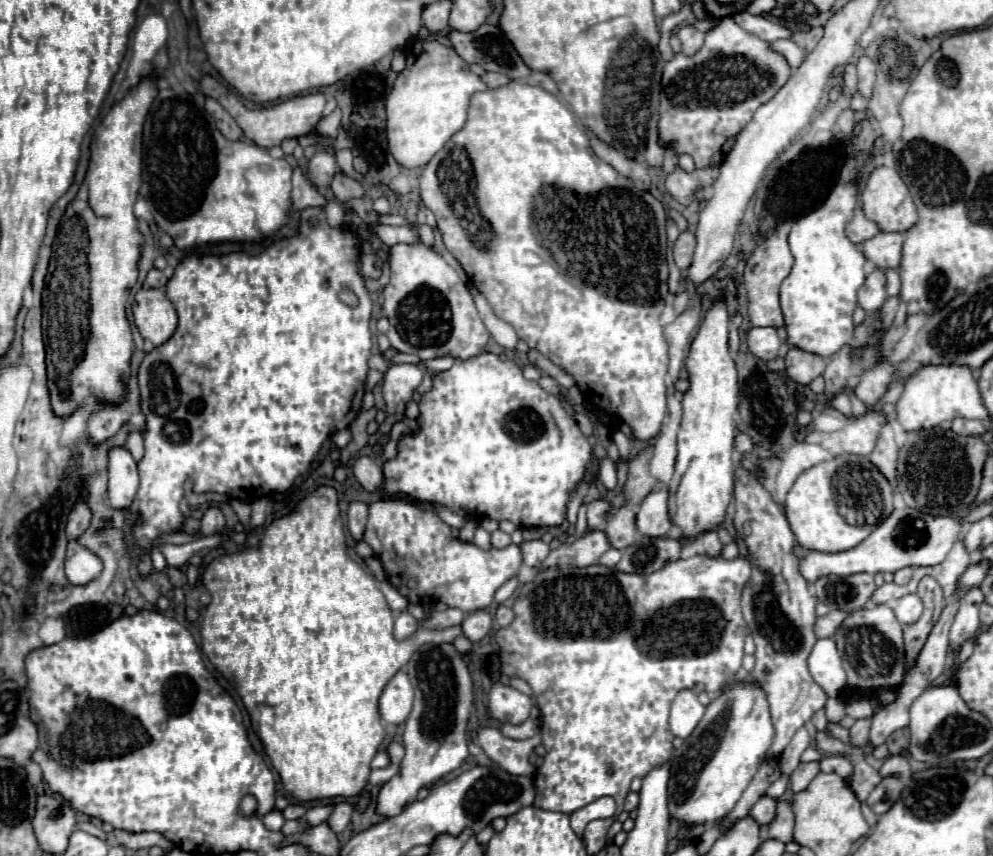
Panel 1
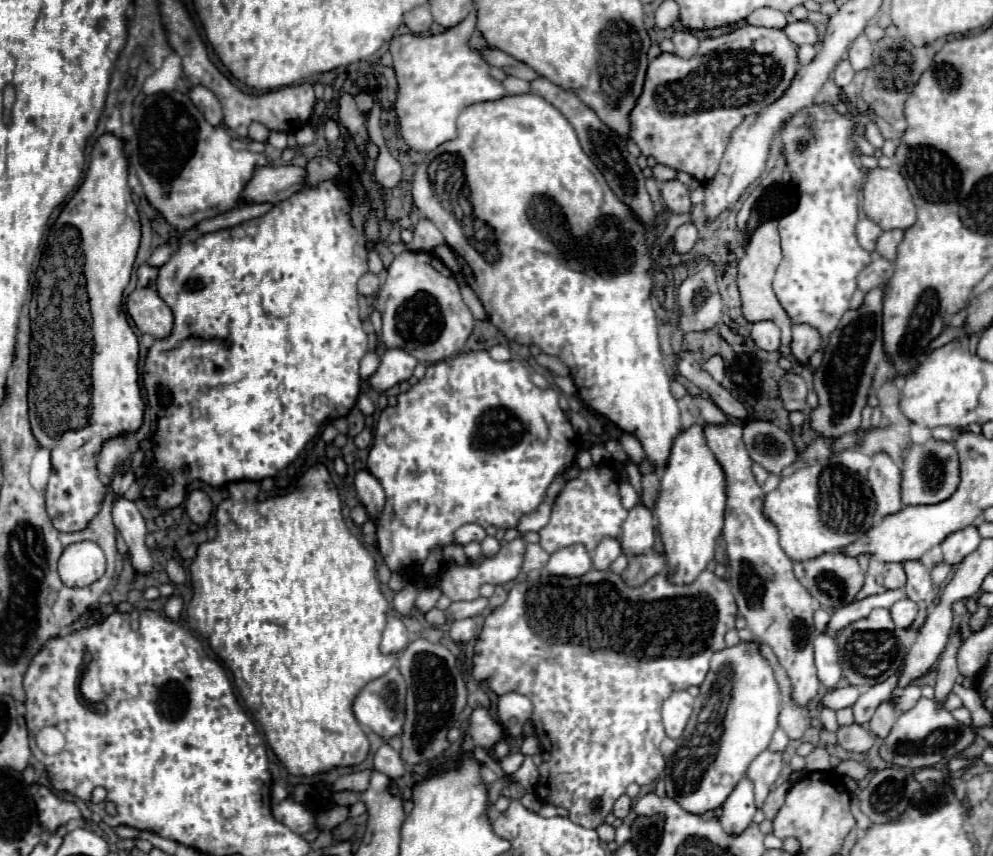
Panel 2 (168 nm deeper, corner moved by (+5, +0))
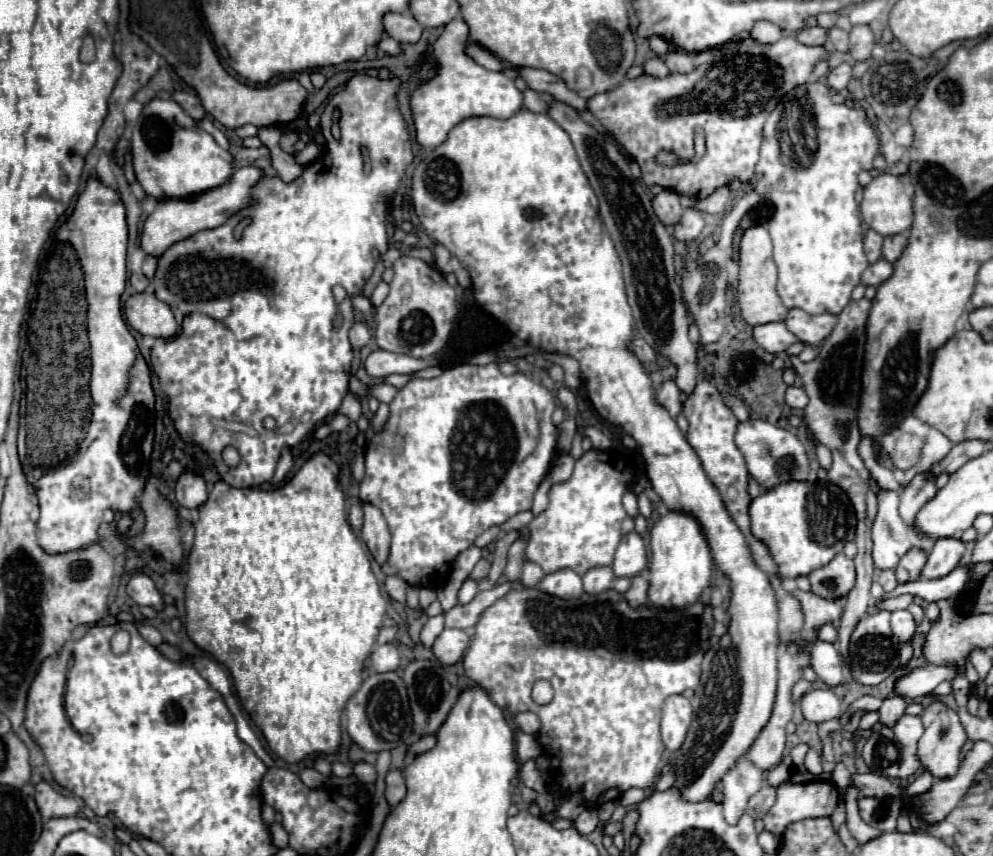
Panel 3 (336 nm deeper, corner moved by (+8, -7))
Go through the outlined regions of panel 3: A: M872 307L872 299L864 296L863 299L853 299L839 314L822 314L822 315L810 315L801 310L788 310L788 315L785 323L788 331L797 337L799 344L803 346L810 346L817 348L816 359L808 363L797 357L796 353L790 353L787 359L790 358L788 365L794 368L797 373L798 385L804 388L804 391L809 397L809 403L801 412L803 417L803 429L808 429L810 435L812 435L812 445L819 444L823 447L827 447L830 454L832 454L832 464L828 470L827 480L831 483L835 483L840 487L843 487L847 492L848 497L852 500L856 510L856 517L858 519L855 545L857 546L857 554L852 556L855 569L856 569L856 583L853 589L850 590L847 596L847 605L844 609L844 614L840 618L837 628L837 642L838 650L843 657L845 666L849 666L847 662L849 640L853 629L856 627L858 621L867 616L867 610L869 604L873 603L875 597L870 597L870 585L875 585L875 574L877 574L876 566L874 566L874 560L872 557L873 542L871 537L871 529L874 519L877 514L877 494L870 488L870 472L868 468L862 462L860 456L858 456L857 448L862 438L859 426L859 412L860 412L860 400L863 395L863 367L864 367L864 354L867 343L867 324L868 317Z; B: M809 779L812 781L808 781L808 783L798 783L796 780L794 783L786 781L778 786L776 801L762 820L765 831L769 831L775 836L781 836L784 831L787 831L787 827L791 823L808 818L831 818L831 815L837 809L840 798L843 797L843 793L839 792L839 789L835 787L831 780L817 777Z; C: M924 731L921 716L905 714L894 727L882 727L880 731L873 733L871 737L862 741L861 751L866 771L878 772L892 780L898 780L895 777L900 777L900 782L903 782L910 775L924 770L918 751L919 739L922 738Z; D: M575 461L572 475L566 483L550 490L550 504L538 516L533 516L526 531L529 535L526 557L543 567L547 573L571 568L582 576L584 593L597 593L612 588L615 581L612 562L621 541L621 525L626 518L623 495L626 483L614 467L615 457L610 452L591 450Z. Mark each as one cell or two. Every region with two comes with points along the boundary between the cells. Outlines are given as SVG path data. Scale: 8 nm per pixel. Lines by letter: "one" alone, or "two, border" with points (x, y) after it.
A: two, border (837, 314), (835, 325), (818, 345), (818, 348)
B: one
C: one
D: two, border (610, 566), (607, 564), (592, 566), (583, 576)

